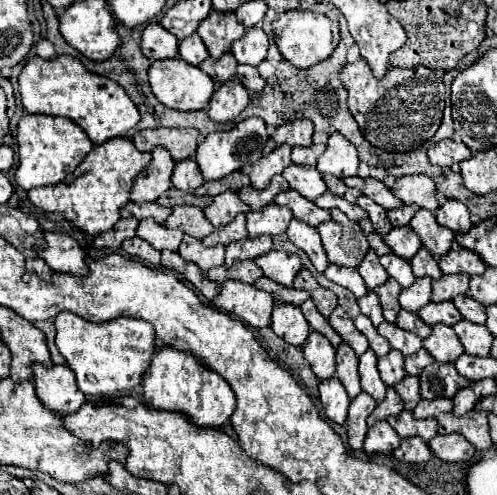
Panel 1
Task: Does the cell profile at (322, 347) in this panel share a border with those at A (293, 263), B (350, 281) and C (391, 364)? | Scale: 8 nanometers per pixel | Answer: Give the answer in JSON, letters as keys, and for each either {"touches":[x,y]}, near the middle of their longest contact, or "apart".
{"A":"apart","B":"apart","C":"apart"}

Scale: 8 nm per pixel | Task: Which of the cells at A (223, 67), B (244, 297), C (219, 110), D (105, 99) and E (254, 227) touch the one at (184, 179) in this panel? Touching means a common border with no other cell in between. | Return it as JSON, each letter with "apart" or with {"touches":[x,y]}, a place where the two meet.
{"A":"apart","B":"apart","C":"apart","D":"apart","E":"apart"}

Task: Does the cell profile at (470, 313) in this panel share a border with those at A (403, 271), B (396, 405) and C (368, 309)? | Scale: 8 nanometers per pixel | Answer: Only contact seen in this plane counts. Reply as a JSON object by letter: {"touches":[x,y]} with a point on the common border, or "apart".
{"A":"apart","B":"apart","C":"apart"}

